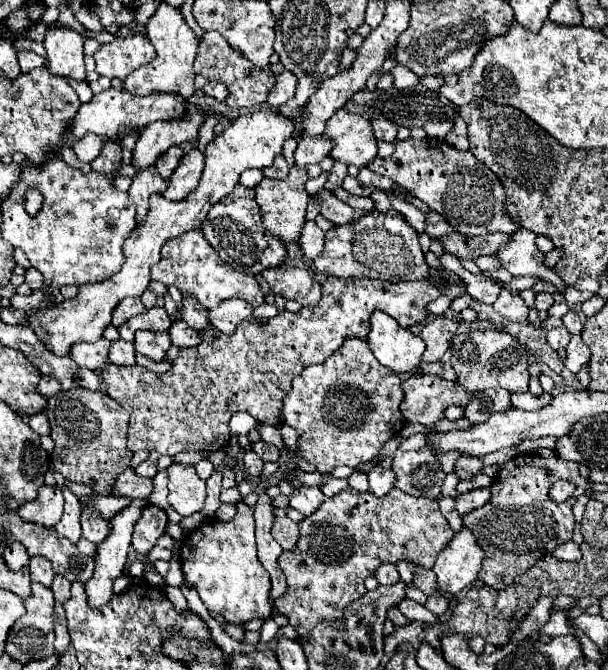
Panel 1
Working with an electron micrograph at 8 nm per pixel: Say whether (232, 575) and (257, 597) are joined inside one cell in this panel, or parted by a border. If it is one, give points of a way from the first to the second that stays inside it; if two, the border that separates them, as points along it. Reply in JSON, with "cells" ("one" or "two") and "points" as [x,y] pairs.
{"cells":"one","points":[[249,585]]}

